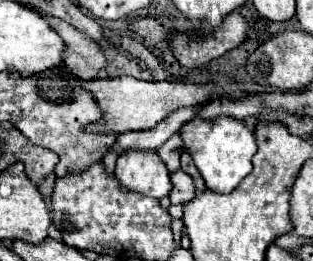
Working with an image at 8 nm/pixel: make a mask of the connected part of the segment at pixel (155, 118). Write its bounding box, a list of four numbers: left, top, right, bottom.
[81,77,211,133]

